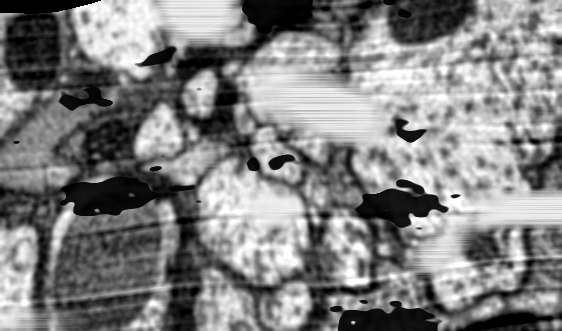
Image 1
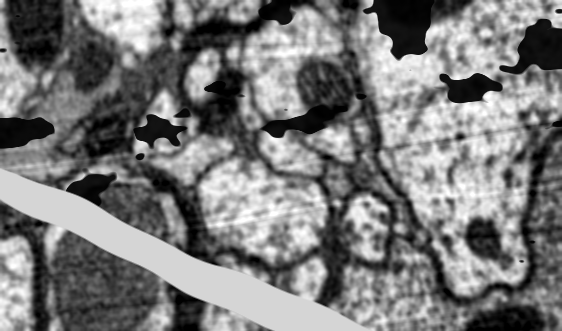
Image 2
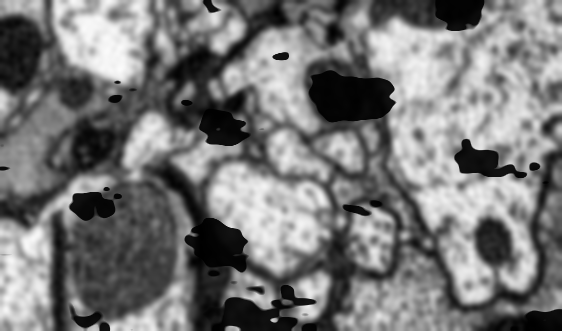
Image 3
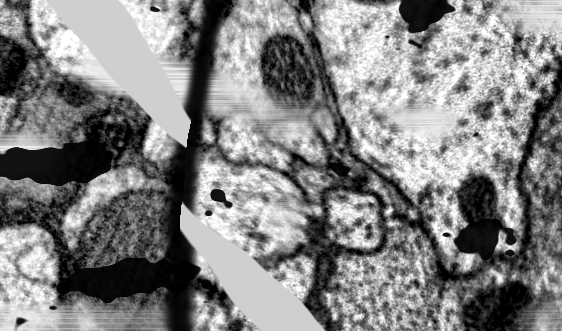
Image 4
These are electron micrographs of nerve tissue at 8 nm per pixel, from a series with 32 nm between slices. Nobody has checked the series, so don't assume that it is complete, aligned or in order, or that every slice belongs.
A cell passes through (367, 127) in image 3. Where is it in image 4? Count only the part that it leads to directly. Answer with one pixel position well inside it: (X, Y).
(324, 121)

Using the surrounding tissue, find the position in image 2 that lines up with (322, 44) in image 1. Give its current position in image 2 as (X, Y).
(320, 22)

